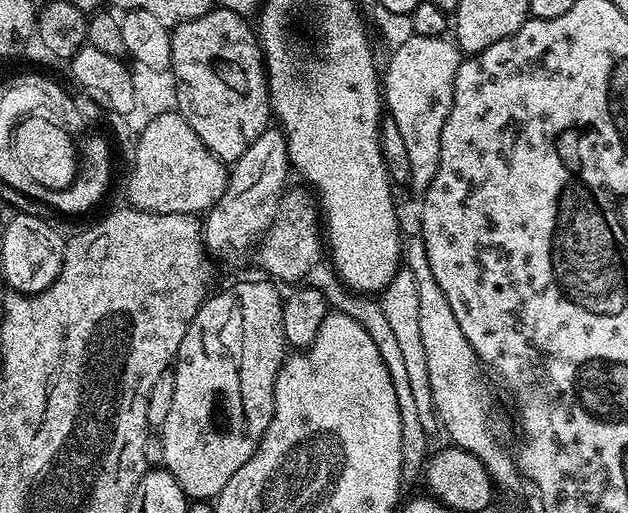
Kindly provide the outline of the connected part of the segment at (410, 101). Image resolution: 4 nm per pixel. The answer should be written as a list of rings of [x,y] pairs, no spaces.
[[[413,34],[405,45],[390,52],[391,60],[385,63],[385,72],[381,77],[381,89],[384,93],[385,107],[390,122],[401,129],[405,137],[405,150],[411,162],[412,188],[425,189],[437,177],[439,158],[441,157],[441,135],[449,109],[453,105],[455,78],[461,62],[461,52],[450,38],[438,35],[425,37]]]

